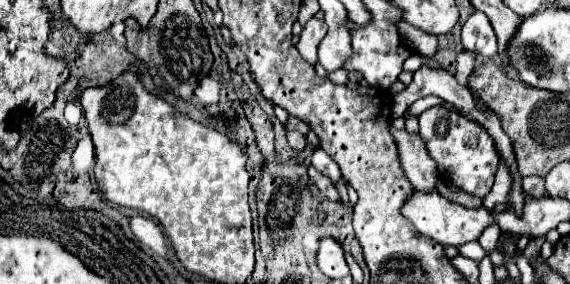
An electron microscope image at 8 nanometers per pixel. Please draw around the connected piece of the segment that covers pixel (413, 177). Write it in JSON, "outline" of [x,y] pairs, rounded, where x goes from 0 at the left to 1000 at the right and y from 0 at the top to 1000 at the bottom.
{"outline":[[[684,433],[684,465],[698,496],[698,539],[702,539],[702,581],[726,651],[730,673],[754,680],[765,673],[765,651],[772,637],[765,574],[754,560],[747,518],[740,511],[737,482],[719,482],[712,454],[693,454]]]}

